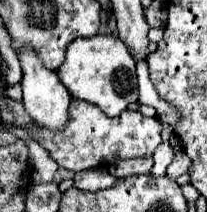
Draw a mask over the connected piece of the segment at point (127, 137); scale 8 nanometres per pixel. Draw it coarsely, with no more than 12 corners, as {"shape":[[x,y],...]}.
{"shape":[[73,99],[65,133],[33,135],[69,171],[153,155],[159,119]]}

